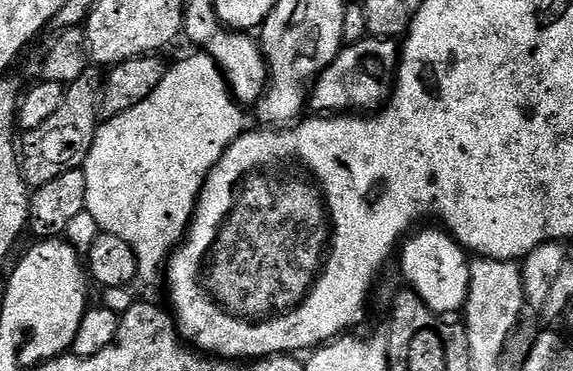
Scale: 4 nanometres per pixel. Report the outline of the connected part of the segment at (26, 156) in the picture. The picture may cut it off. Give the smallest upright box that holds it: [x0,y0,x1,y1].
[20,67,104,190]

